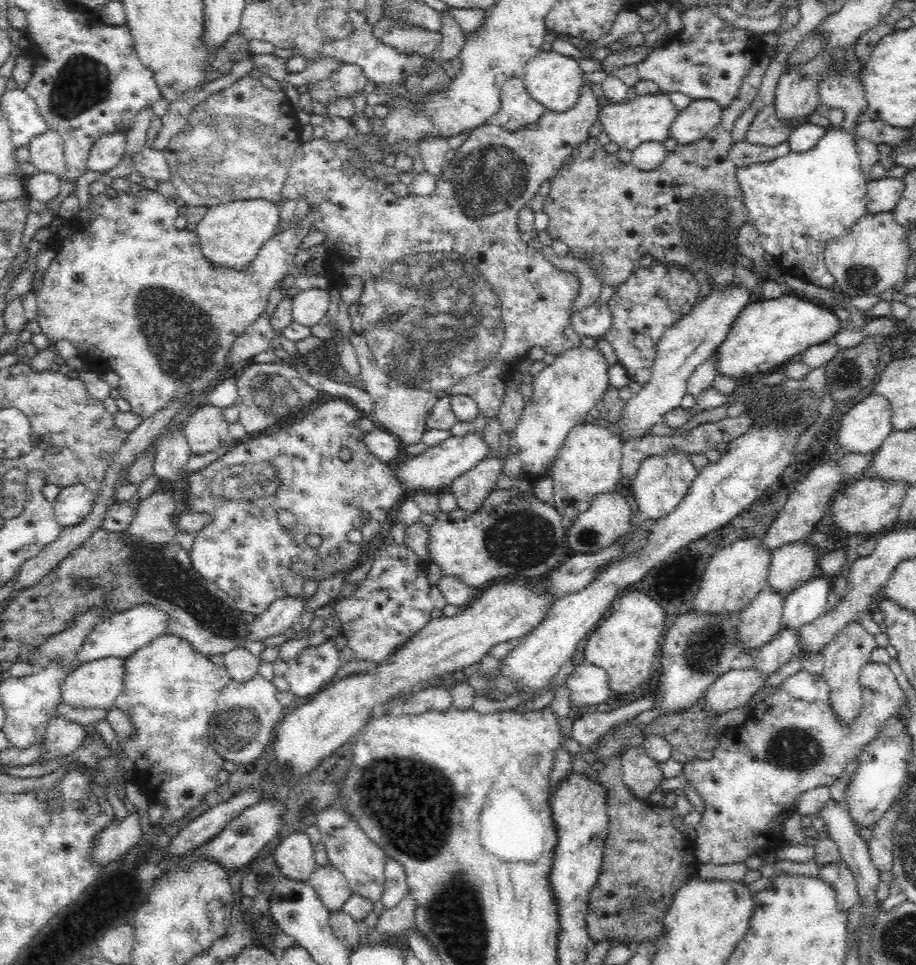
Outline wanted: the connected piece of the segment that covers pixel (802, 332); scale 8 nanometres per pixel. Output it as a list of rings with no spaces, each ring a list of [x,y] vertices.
[[[788,292],[773,300],[750,303],[740,312],[730,334],[718,348],[718,372],[734,378],[773,372],[780,369],[780,364],[785,366],[788,358],[833,340],[842,330],[833,306],[804,301]]]

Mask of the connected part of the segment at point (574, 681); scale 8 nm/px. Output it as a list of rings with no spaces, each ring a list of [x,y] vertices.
[[[588,662],[575,665],[562,686],[569,692],[570,708],[602,704],[611,691],[606,671]]]

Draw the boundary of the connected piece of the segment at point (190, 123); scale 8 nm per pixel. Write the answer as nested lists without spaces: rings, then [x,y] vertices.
[[[246,74],[242,78],[238,78],[236,82],[232,82],[227,88],[220,90],[216,94],[209,95],[202,103],[196,104],[189,114],[185,129],[170,139],[163,153],[169,164],[171,183],[177,188],[179,197],[184,200],[186,206],[213,207],[230,201],[247,201],[250,199],[266,199],[267,201],[278,204],[281,200],[280,194],[284,188],[286,178],[289,175],[293,154],[299,148],[297,134],[300,134],[300,126],[298,125],[296,111],[286,94],[283,91],[274,92],[267,88],[260,78],[251,77]]]

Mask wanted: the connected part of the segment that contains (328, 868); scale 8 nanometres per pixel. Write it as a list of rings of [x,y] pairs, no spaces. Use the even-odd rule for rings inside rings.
[[[330,863],[318,865],[310,875],[309,883],[329,913],[343,911],[343,906],[353,893],[346,877]]]

